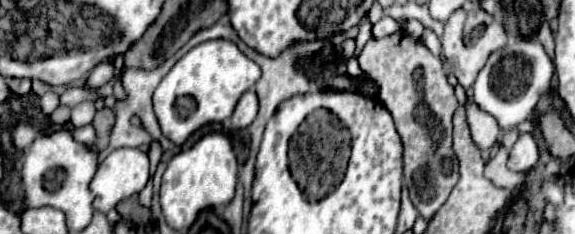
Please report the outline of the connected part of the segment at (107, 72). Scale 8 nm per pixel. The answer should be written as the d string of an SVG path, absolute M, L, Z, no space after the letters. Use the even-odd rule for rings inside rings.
M99 63L99 65L89 73L85 87L87 87L89 91L95 91L95 89L103 87L111 77L113 77L113 63Z

